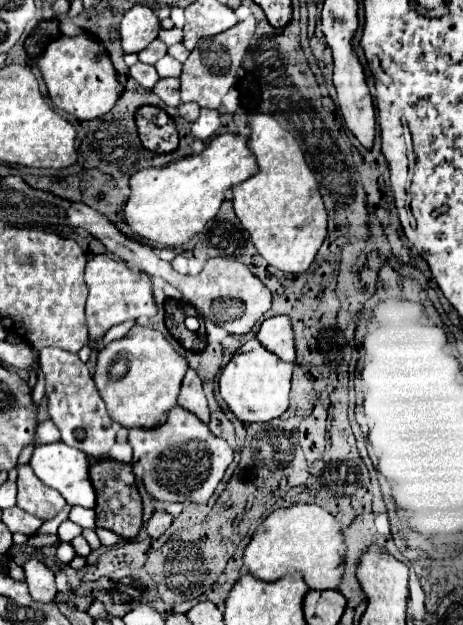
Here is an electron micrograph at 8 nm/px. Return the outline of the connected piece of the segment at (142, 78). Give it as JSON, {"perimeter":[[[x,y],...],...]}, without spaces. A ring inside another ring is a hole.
{"perimeter":[[[136,62],[134,66],[130,66],[130,76],[144,88],[154,88],[154,84],[160,80],[158,72],[154,66],[150,64],[144,64],[144,62]]]}

